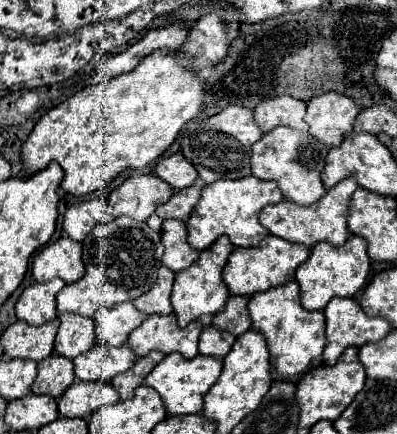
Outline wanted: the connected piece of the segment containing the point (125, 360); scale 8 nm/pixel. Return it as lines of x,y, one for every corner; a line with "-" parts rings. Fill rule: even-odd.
96,343
90,351
74,359
74,369
80,381
110,381
114,375
130,369
134,361
136,353
126,345
106,347

